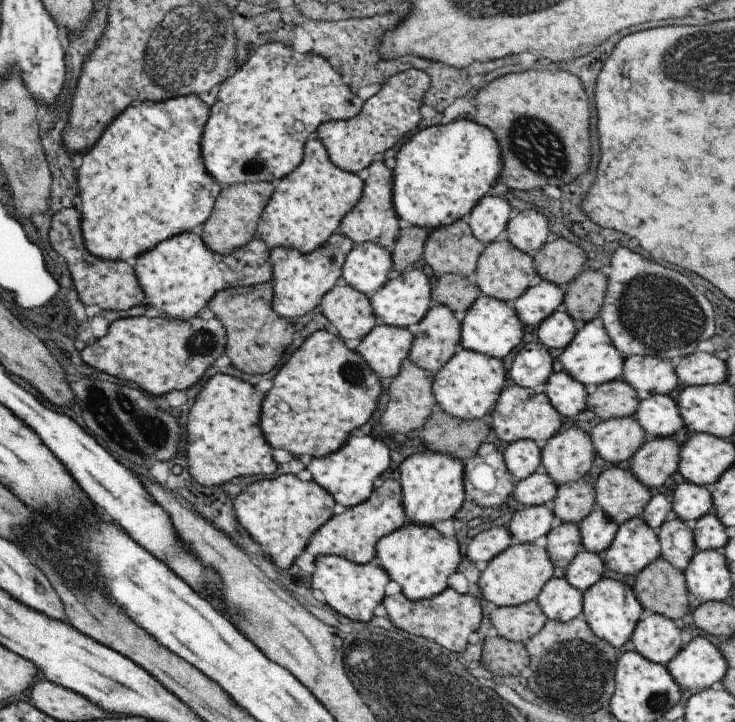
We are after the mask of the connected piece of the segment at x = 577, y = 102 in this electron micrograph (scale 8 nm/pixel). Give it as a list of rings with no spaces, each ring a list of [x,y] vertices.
[[[527,69],[496,78],[476,94],[475,110],[463,118],[494,132],[504,162],[497,182],[505,184],[510,190],[530,191],[530,188],[542,188],[546,184],[568,184],[582,174],[590,162],[590,100],[580,80],[570,72]]]

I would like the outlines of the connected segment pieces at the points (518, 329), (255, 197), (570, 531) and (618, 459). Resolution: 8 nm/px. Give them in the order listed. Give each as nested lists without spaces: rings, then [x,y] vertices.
[[[482,294],[469,307],[462,320],[460,348],[478,352],[491,358],[503,359],[520,344],[525,334],[525,327],[508,304]]]
[[[243,183],[222,188],[216,198],[212,213],[200,229],[200,238],[208,246],[211,252],[225,256],[230,255],[246,244],[249,244],[255,237],[257,225],[263,209],[268,205],[272,197],[275,183]]]
[[[557,522],[542,541],[554,567],[565,568],[581,550],[579,526],[576,523]]]
[[[633,416],[603,421],[590,438],[595,454],[610,464],[626,462],[649,440]]]

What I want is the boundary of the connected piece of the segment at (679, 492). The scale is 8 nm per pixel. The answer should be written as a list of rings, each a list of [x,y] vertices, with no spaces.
[[[679,479],[672,496],[672,515],[691,524],[712,512],[710,487],[700,487]]]

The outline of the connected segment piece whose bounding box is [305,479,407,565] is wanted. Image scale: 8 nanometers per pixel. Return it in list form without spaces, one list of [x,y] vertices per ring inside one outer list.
[[[396,480],[380,481],[368,500],[348,508],[339,516],[333,515],[321,528],[318,528],[309,539],[305,550],[312,556],[337,555],[350,560],[350,563],[364,565],[376,557],[375,547],[378,540],[395,532],[407,523],[403,512],[401,487]]]

